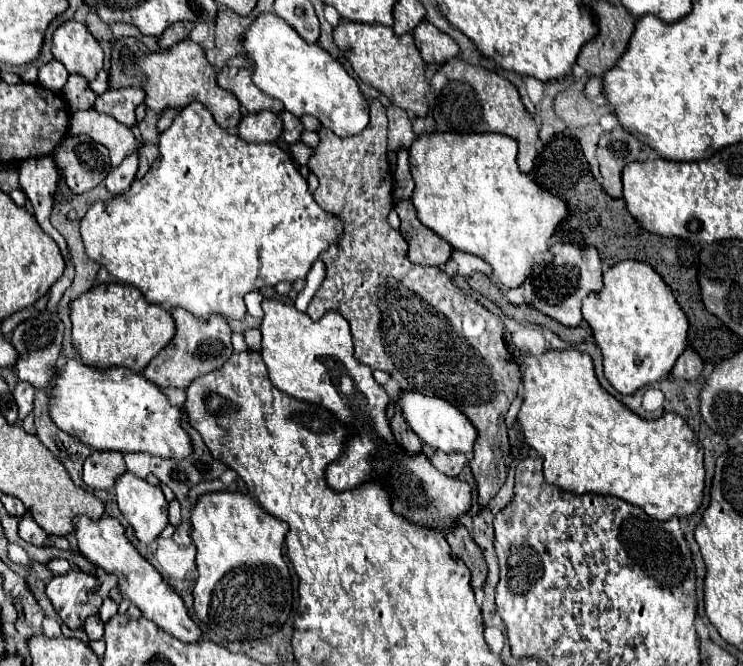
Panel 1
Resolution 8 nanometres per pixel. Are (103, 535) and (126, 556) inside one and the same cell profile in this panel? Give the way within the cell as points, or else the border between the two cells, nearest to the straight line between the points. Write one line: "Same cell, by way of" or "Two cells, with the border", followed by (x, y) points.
Same cell, by way of (114, 545)

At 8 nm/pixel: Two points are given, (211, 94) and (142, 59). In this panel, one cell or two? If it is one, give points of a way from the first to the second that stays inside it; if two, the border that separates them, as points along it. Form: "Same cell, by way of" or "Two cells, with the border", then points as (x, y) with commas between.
Same cell, by way of (211, 92), (193, 72)

